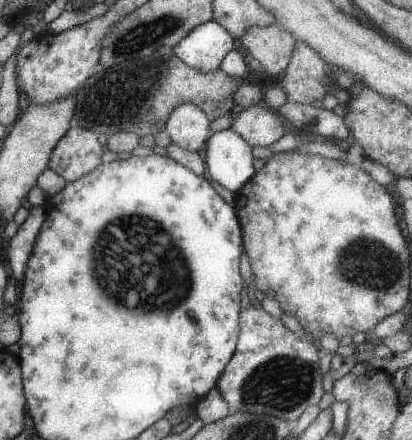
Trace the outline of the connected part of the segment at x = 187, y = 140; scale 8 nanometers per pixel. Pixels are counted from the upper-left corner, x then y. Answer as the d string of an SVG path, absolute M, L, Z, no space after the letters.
M185 103L171 113L165 129L177 146L202 152L211 136L210 122L211 118L200 105Z

